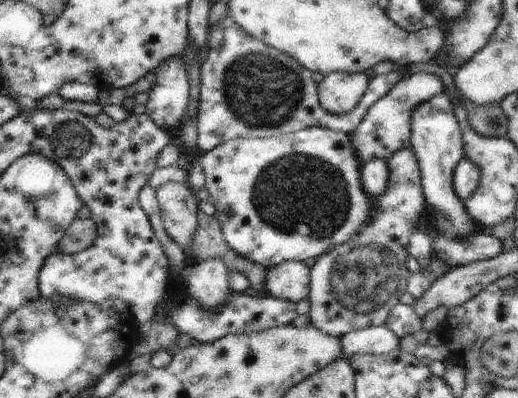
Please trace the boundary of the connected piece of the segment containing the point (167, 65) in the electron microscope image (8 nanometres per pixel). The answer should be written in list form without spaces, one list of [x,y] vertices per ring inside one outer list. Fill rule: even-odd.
[[[171,57],[167,61],[163,61],[163,65],[154,71],[156,75],[156,83],[152,87],[148,101],[145,104],[145,115],[151,117],[151,121],[159,127],[159,129],[173,129],[182,123],[182,117],[187,113],[189,105],[190,79],[184,59],[180,57]]]

